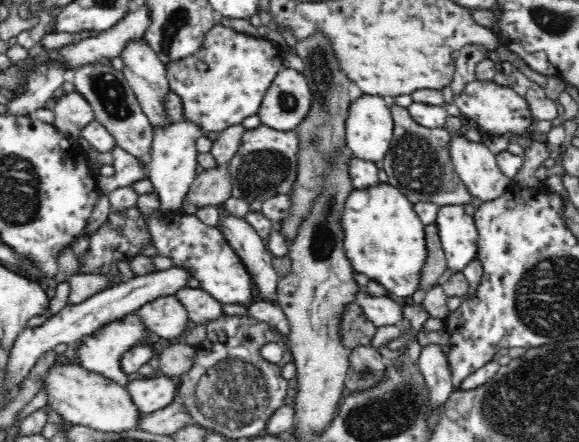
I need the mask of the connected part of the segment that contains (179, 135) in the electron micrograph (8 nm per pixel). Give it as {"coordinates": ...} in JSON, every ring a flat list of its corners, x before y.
{"coordinates":[[183,119,167,126,153,130,153,148,147,158,140,160,140,166,145,171,159,197,161,212,180,211,189,190,200,169,197,158,197,138,206,136,201,125,191,119]]}

